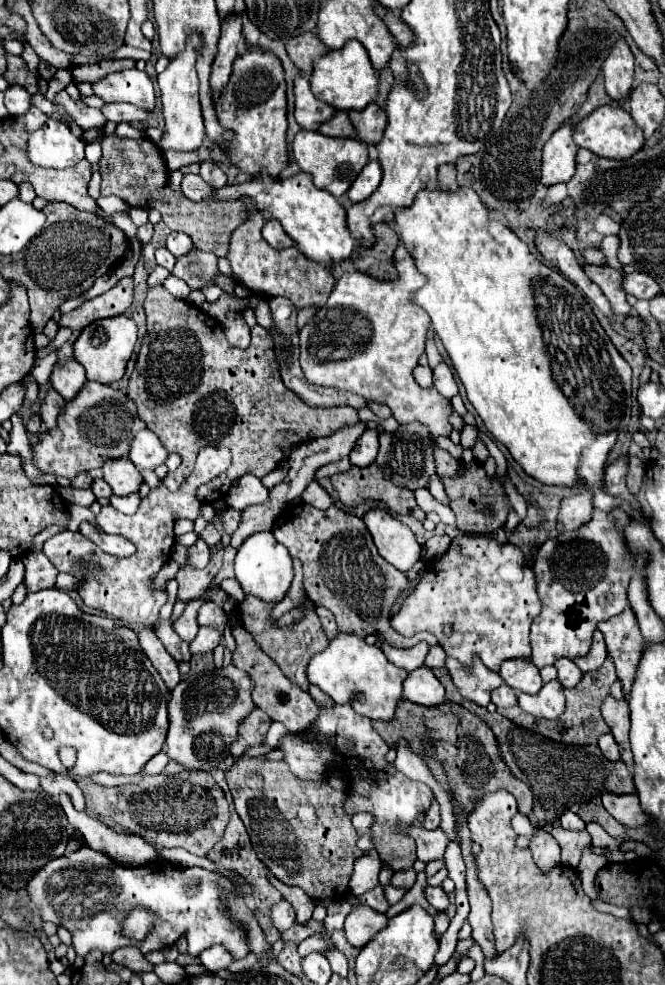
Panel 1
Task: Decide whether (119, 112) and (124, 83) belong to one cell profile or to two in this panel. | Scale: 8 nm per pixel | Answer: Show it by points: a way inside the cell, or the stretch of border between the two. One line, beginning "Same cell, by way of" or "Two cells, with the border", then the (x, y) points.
Two cells, with the border (105, 104), (125, 102), (134, 105), (135, 107), (140, 107), (141, 109), (145, 109), (146, 111), (151, 112)

